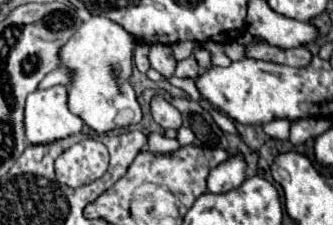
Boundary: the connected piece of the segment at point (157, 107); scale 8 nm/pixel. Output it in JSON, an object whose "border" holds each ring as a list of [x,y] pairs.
{"border":[[[153,95],[151,115],[163,129],[179,129],[181,127],[181,113],[163,95]]]}

